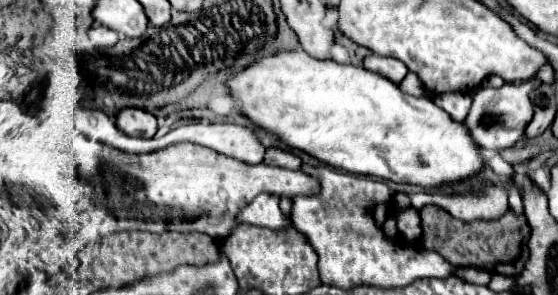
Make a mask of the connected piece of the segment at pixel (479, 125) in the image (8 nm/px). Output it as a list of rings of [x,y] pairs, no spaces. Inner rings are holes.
[[[532,78],[520,86],[504,84],[500,88],[478,88],[474,94],[474,102],[470,108],[470,114],[466,116],[464,124],[472,130],[472,138],[480,148],[492,150],[492,148],[510,148],[520,138],[524,138],[524,130],[528,122],[534,116],[534,104],[530,100],[530,92],[534,92],[542,82],[538,78]]]

